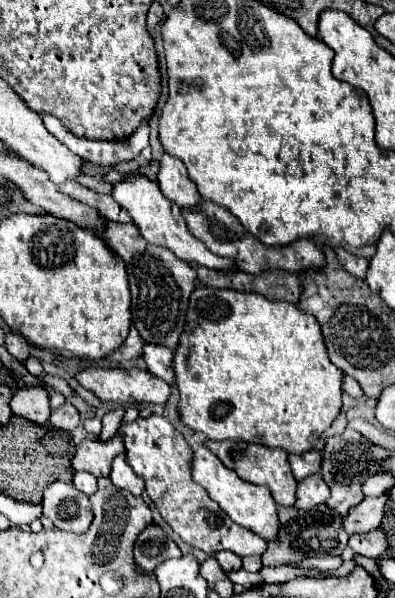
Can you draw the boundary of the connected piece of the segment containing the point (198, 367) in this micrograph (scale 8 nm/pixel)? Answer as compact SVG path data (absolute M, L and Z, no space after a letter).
M197 286L189 298L189 310L187 310L187 322L185 330L179 336L179 346L173 356L173 368L175 368L175 386L179 390L179 418L185 426L191 430L201 430L209 440L221 442L221 440L255 440L259 444L265 444L269 448L281 448L285 452L307 452L313 448L313 436L319 436L325 428L331 426L335 416L341 410L341 370L333 366L327 358L327 350L323 346L323 336L319 334L319 324L315 318L307 318L295 304L289 302L271 302L267 298L261 298L261 294L245 294L235 290L221 290L221 288L207 288Z

